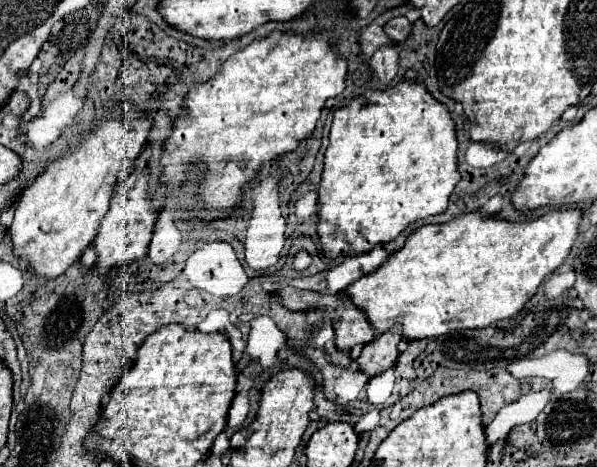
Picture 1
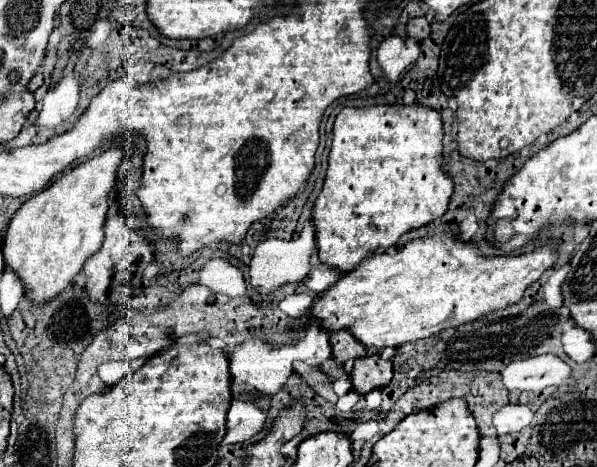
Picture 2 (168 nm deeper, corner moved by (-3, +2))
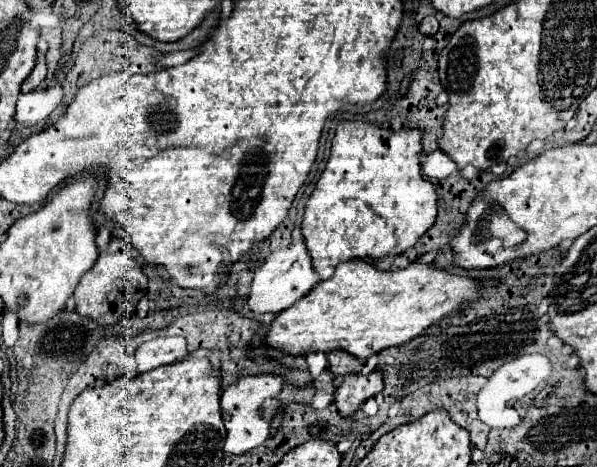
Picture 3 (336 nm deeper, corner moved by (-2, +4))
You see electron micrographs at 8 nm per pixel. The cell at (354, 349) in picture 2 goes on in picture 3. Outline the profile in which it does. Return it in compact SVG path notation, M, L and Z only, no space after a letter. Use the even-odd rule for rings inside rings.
M331 351L329 355L327 355L327 361L329 361L329 371L333 373L333 375L349 375L349 373L359 373L361 371L361 367L363 367L363 363L359 363L359 359L355 359L355 357L351 357L349 353L343 353L343 351Z

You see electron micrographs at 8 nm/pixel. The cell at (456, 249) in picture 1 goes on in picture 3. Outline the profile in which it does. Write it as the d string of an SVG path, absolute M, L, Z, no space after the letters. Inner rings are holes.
M355 259L339 263L331 279L319 281L293 307L281 311L265 335L265 345L293 357L341 349L365 361L387 347L411 341L427 325L475 301L477 295L477 281L451 275L427 263L411 263L403 271L377 271L375 265Z

